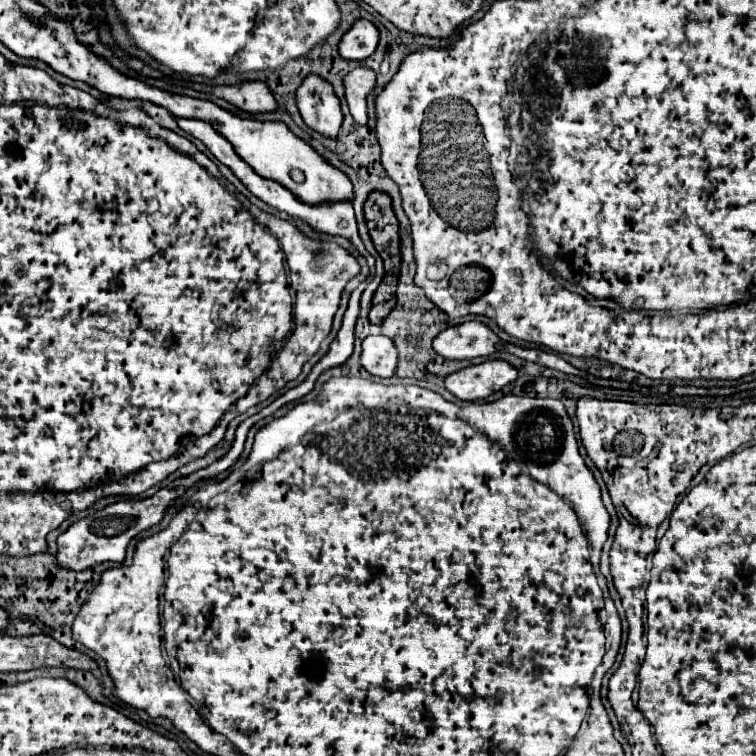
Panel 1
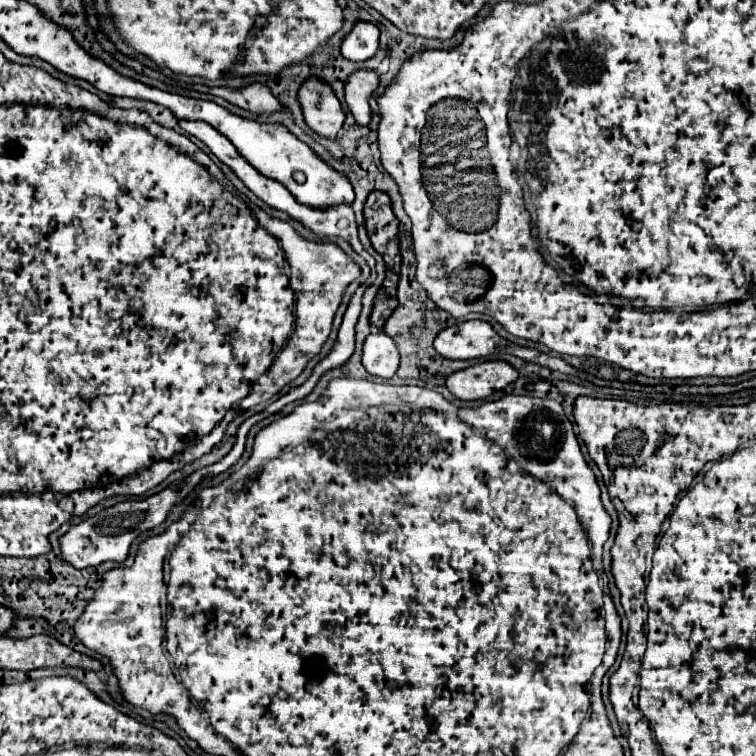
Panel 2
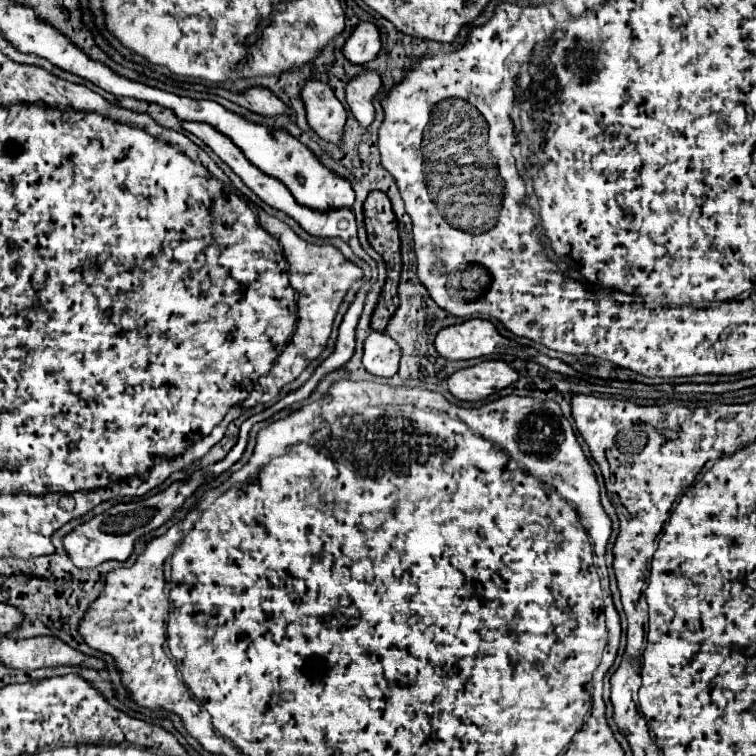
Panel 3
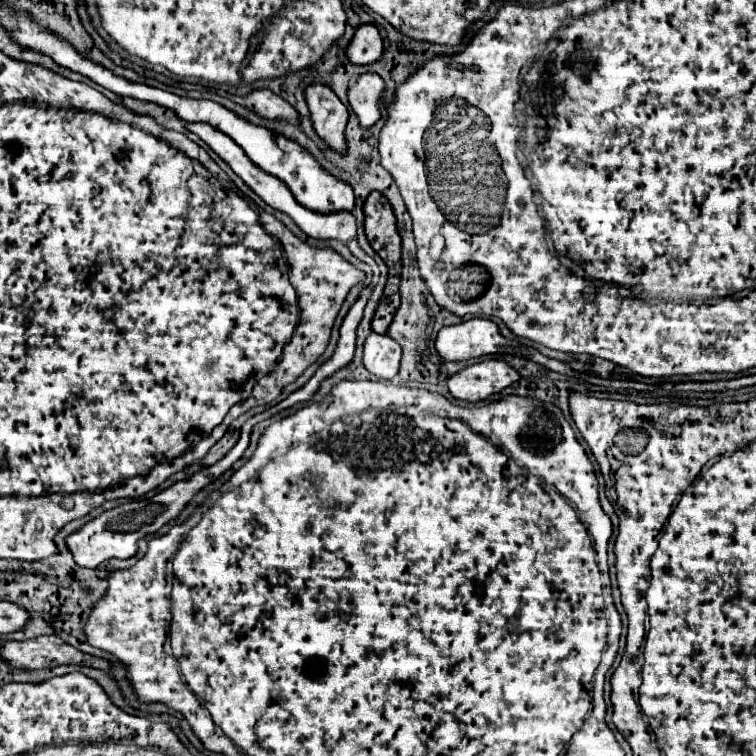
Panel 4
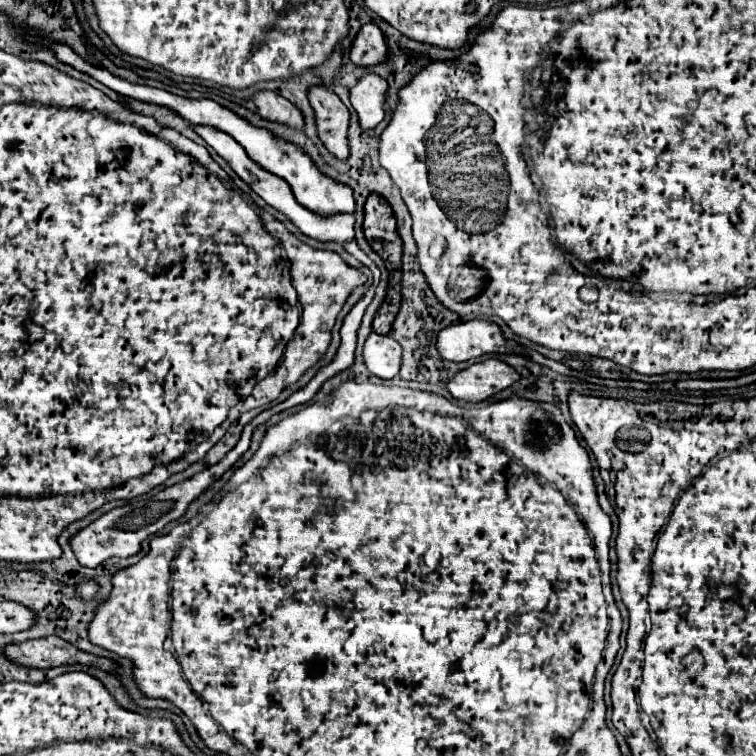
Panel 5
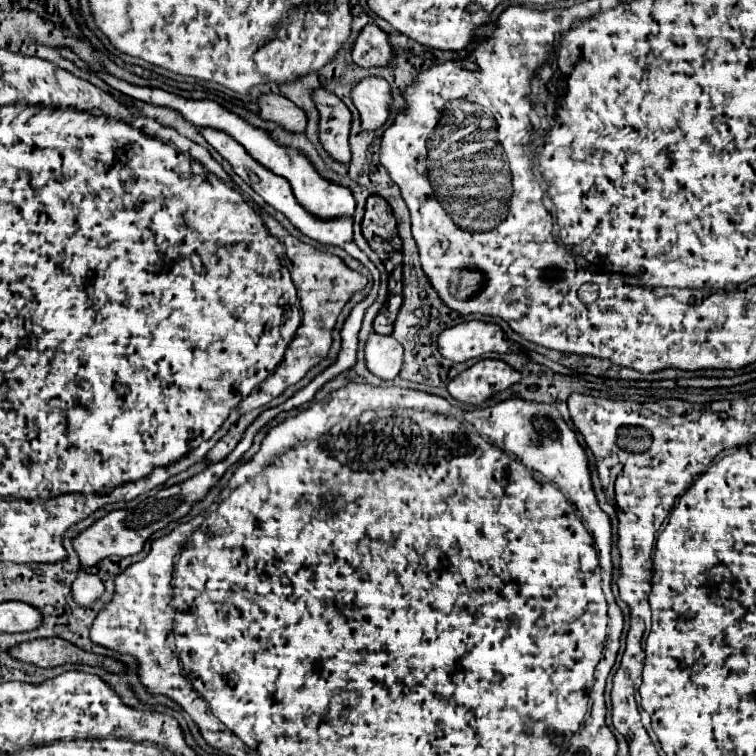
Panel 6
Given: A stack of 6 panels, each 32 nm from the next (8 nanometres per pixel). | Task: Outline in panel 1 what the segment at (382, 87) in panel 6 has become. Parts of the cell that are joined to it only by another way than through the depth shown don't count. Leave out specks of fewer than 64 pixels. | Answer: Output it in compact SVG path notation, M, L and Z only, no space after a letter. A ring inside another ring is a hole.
M354 68L344 78L346 88L346 100L350 106L350 114L356 124L364 126L368 122L368 106L366 98L376 86L376 74L370 68Z

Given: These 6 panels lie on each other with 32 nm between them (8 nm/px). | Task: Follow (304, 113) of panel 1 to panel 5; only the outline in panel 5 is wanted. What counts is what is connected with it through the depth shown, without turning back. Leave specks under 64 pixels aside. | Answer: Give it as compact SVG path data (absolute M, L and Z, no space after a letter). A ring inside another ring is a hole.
M310 88L308 100L312 104L318 136L324 146L338 158L348 158L348 108L334 92L328 92L328 88Z

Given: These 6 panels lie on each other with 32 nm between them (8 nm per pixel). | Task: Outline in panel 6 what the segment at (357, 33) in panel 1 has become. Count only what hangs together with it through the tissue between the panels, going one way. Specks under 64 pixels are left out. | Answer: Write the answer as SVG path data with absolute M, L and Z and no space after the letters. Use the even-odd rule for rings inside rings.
M366 24L352 48L354 64L362 68L388 66L392 60L392 46L388 44L388 34L382 32L376 24Z

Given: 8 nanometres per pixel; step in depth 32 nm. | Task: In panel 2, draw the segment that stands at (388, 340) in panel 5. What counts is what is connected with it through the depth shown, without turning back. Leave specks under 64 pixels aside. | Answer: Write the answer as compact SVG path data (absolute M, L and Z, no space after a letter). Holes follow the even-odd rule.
M370 334L364 340L364 352L362 352L362 364L372 376L380 378L392 378L398 370L398 348L394 340L386 334Z

